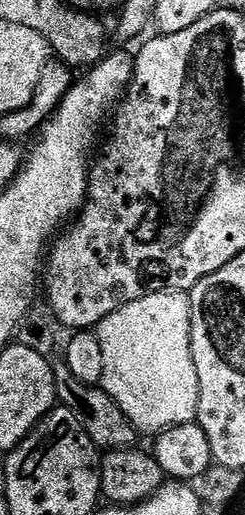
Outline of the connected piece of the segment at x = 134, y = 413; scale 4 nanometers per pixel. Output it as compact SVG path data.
M166 290L145 294L115 310L95 327L106 360L102 389L120 405L141 435L155 436L172 426L196 420L200 385L198 368L194 368L191 331L191 297Z

